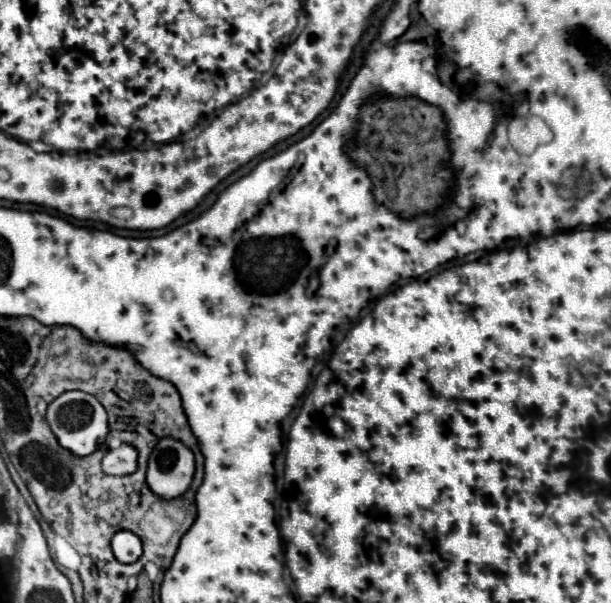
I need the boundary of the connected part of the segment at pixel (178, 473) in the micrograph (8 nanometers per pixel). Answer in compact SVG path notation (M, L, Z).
M160 439L148 459L146 481L150 489L164 499L172 499L190 487L192 477L194 453L180 439Z

